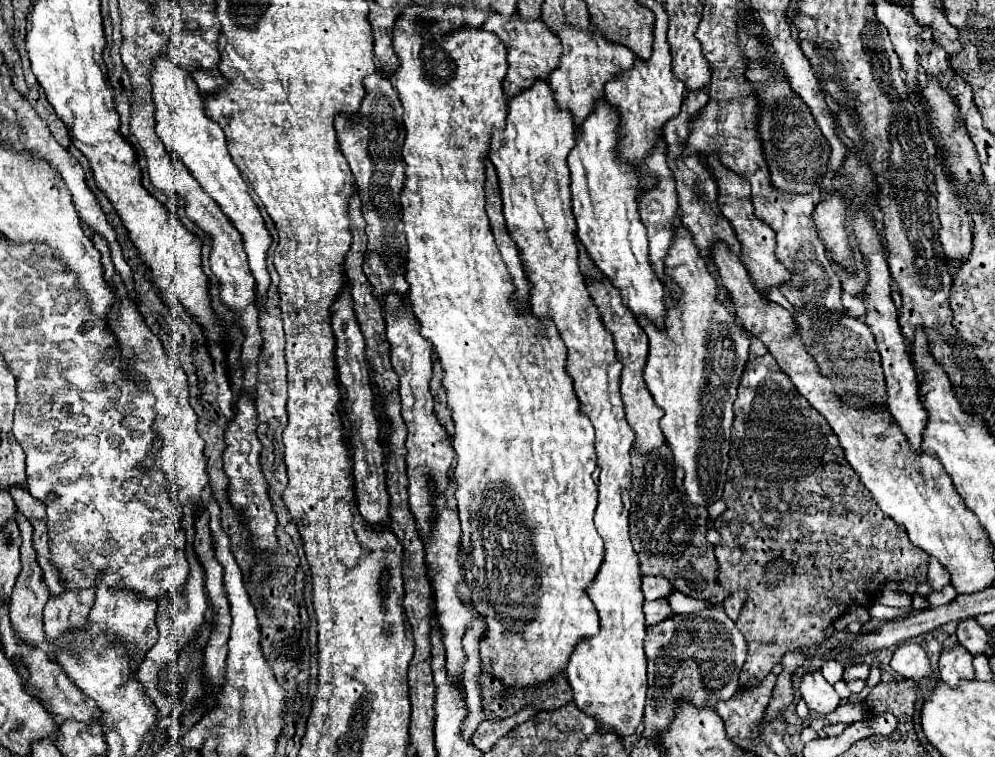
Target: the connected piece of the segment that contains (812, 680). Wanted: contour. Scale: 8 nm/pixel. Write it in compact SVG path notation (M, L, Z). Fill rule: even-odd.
M819 670L803 676L801 698L807 702L809 710L817 712L817 714L829 714L841 702L841 696L835 692L835 688L831 684L825 682L825 678L821 676Z

